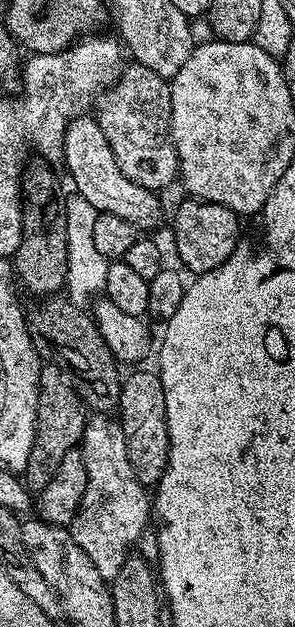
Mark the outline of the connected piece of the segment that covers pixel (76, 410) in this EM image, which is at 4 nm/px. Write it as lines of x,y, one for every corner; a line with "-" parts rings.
47,362
38,382
36,437
32,441
32,453
28,453
28,465
24,472
24,482
31,492
42,491
44,485
52,481
56,469
60,469
60,461
64,461
64,456
81,444
87,418
88,408
78,388
74,386
73,375

